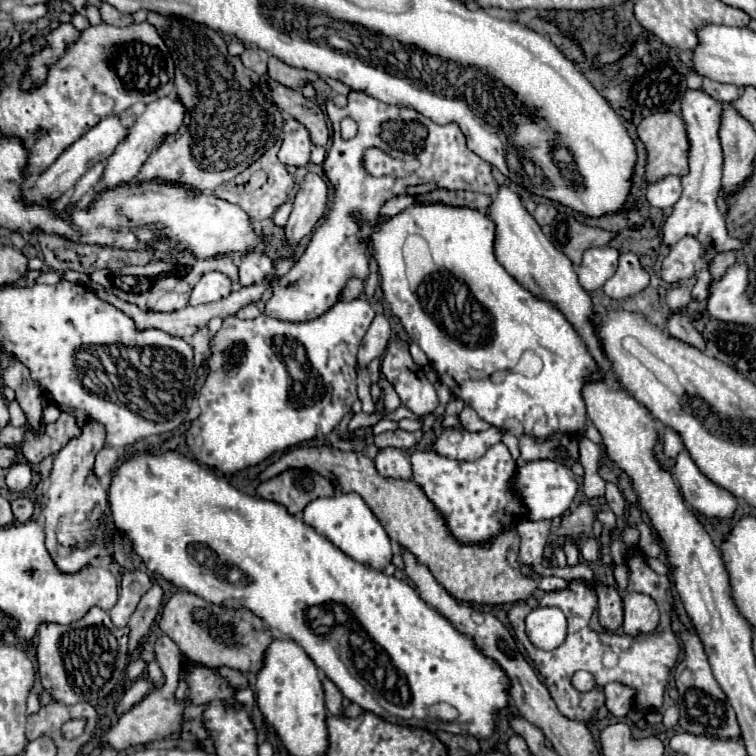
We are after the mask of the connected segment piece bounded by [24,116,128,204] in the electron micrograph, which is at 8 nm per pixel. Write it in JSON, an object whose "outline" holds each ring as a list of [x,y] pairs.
{"outline":[[[108,116],[102,122],[98,122],[94,128],[90,128],[80,140],[76,140],[68,150],[64,150],[58,160],[44,170],[38,176],[30,176],[28,184],[24,184],[24,196],[32,202],[40,202],[40,204],[48,204],[48,202],[56,202],[58,198],[62,198],[64,194],[68,194],[70,190],[74,190],[76,180],[96,162],[106,160],[108,156],[112,156],[112,152],[116,150],[116,144],[120,144],[120,140],[124,140],[124,136],[128,136],[128,128],[120,122],[118,116]]]}

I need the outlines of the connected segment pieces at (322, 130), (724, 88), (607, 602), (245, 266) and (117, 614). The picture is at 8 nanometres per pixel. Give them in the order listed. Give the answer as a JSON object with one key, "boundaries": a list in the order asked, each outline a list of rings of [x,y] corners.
{"boundaries":[[[[276,82],[270,84],[270,90],[272,90],[272,100],[278,104],[278,108],[282,112],[290,114],[292,118],[296,118],[298,122],[302,122],[308,128],[310,138],[316,146],[328,144],[330,132],[326,126],[326,116],[314,100],[304,98],[298,90],[292,90],[292,88],[276,84]]],[[[704,78],[704,86],[702,90],[706,94],[710,94],[712,98],[720,100],[720,102],[732,102],[740,96],[740,88],[734,86],[734,84],[720,84],[720,82],[714,82],[714,80],[708,80]]],[[[600,584],[596,586],[596,596],[598,596],[598,618],[600,624],[606,630],[616,630],[622,626],[622,596],[614,586]]],[[[250,252],[240,260],[240,284],[242,286],[252,286],[260,284],[266,276],[270,276],[274,270],[272,260],[262,252]]],[[[134,570],[134,572],[122,574],[122,582],[118,588],[118,602],[108,612],[116,626],[128,624],[132,612],[136,610],[136,604],[140,602],[144,592],[148,592],[148,588],[152,588],[152,580],[144,570]]]]}

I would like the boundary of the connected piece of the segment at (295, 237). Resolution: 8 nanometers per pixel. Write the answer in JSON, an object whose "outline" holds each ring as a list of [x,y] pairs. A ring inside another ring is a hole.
{"outline":[[[308,172],[294,198],[294,208],[286,224],[286,238],[292,246],[306,234],[310,234],[316,222],[326,214],[328,182],[316,172]]]}

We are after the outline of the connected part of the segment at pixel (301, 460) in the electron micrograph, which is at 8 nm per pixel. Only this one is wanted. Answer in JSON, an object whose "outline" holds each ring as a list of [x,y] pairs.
{"outline":[[[324,444],[324,446],[298,446],[294,450],[288,450],[282,458],[278,458],[276,462],[272,462],[266,470],[260,472],[260,480],[270,480],[272,476],[278,476],[280,472],[286,472],[288,468],[308,468],[324,478],[328,478],[334,488],[338,492],[356,492],[362,496],[362,500],[368,504],[368,508],[374,512],[374,516],[378,518],[378,522],[384,526],[384,530],[388,532],[388,536],[392,538],[392,542],[400,544],[402,548],[406,548],[408,552],[412,552],[418,562],[426,564],[430,568],[430,572],[434,574],[434,578],[460,602],[478,602],[478,604],[514,604],[514,602],[522,602],[528,600],[532,596],[532,592],[536,590],[534,578],[526,576],[520,568],[518,562],[518,548],[520,548],[520,536],[516,526],[512,528],[504,528],[500,532],[500,536],[492,538],[488,544],[460,544],[460,540],[456,540],[456,536],[452,536],[452,530],[448,528],[448,522],[444,520],[444,516],[440,516],[440,510],[436,508],[436,504],[432,504],[432,500],[428,500],[428,496],[424,496],[424,490],[412,482],[412,480],[392,480],[392,478],[384,478],[378,474],[374,462],[364,456],[362,452],[340,452],[334,450],[332,446]]]}

